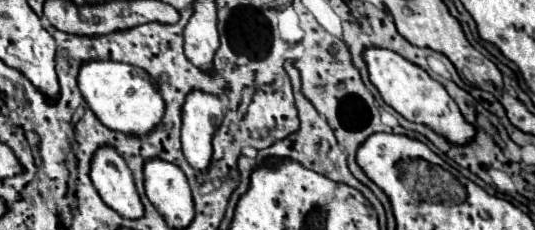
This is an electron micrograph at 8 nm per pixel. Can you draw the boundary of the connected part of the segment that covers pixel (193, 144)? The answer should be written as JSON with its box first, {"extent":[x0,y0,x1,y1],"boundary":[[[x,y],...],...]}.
{"extent":[181,91,225,171],"boundary":[[[191,91],[181,109],[181,145],[187,163],[205,171],[211,161],[211,137],[225,115],[225,101],[219,95]]]}

